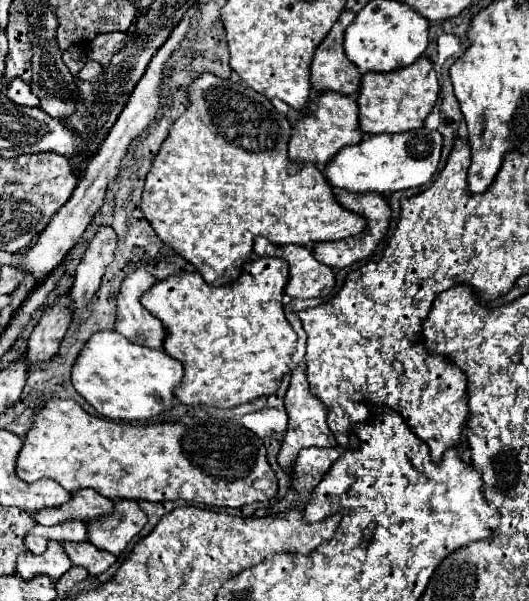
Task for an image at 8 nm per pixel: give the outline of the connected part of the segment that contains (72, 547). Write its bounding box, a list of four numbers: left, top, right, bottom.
[63,542,115,576]

